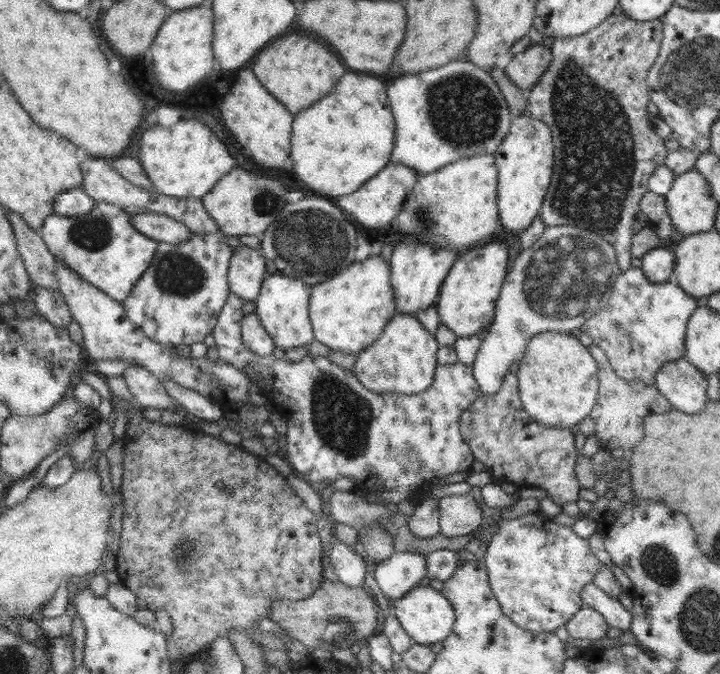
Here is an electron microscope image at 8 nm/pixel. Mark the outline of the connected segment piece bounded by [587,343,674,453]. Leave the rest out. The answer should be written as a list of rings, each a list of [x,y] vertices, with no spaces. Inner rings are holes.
[[[594,343],[590,344],[588,350],[597,362],[598,367],[598,384],[597,401],[589,414],[595,422],[594,435],[600,441],[600,445],[605,451],[614,449],[624,449],[629,453],[636,443],[644,438],[643,422],[646,415],[664,414],[674,410],[665,396],[655,385],[647,385],[638,381],[627,381],[620,378],[609,363],[609,358],[604,350]]]

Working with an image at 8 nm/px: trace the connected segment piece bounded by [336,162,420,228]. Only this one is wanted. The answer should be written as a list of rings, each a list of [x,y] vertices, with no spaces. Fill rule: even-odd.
[[[388,163],[380,172],[377,172],[372,178],[369,178],[358,190],[336,198],[336,206],[351,218],[354,218],[358,224],[366,228],[382,228],[392,222],[401,210],[405,198],[412,192],[417,178],[420,176],[415,170],[404,166],[403,164]]]

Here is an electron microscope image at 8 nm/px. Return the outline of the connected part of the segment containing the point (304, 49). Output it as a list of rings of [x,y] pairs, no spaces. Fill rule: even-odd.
[[[288,34],[274,39],[250,61],[249,66],[260,84],[293,116],[327,97],[346,74],[340,58],[328,52],[322,42],[314,42],[314,38],[310,34]]]

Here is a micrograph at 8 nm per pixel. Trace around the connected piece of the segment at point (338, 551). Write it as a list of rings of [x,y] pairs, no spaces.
[[[334,540],[329,561],[339,582],[350,587],[364,586],[366,563],[363,557],[356,553],[356,549]]]

